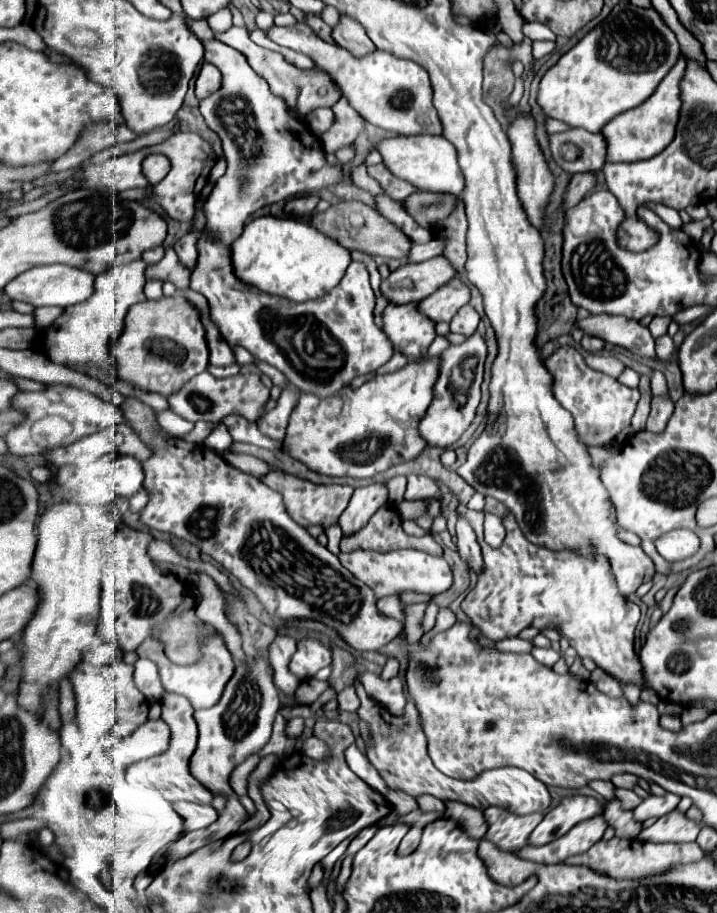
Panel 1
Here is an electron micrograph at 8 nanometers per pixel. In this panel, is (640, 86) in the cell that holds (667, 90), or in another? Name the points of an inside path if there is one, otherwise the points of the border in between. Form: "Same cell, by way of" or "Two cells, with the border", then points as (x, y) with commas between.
Two cells, with the border (628, 111), (647, 101), (656, 92), (658, 85), (667, 77), (667, 74), (671, 72), (672, 67), (676, 64)

